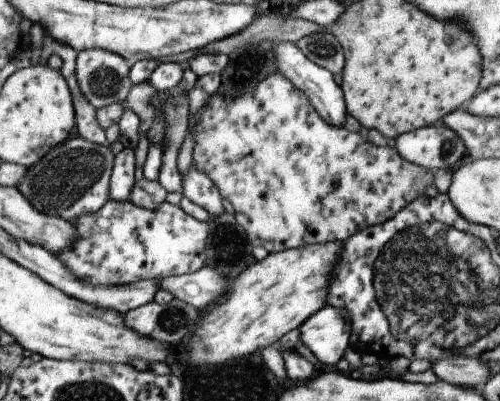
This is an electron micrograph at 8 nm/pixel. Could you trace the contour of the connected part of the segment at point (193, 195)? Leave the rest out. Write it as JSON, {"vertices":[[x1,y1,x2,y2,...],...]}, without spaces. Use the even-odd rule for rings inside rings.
{"vertices":[[192,163,182,178,182,195,189,201,203,207,211,216,218,216,225,212,221,204,221,196,214,183,203,173,195,168]]}

